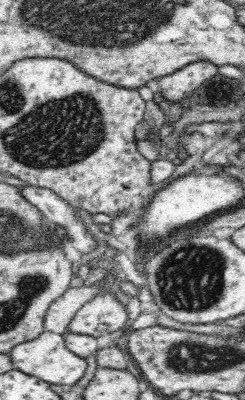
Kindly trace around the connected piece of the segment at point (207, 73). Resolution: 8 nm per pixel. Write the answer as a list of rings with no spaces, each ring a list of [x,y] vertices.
[[[201,59],[185,65],[181,69],[160,78],[159,87],[163,97],[173,103],[181,102],[188,97],[201,83],[218,73],[219,65],[212,61]]]

